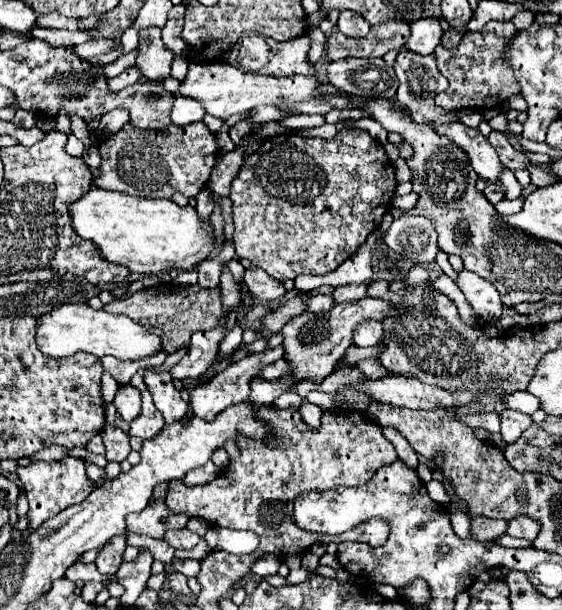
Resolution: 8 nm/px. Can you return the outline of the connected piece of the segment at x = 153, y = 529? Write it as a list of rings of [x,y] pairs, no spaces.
[[[161,482],[152,493],[155,502],[149,504],[145,510],[127,516],[127,532],[147,534],[151,538],[163,538],[167,530],[183,528],[189,522],[187,514],[175,514],[173,510],[167,508],[165,504],[167,490],[169,490],[169,484]]]

